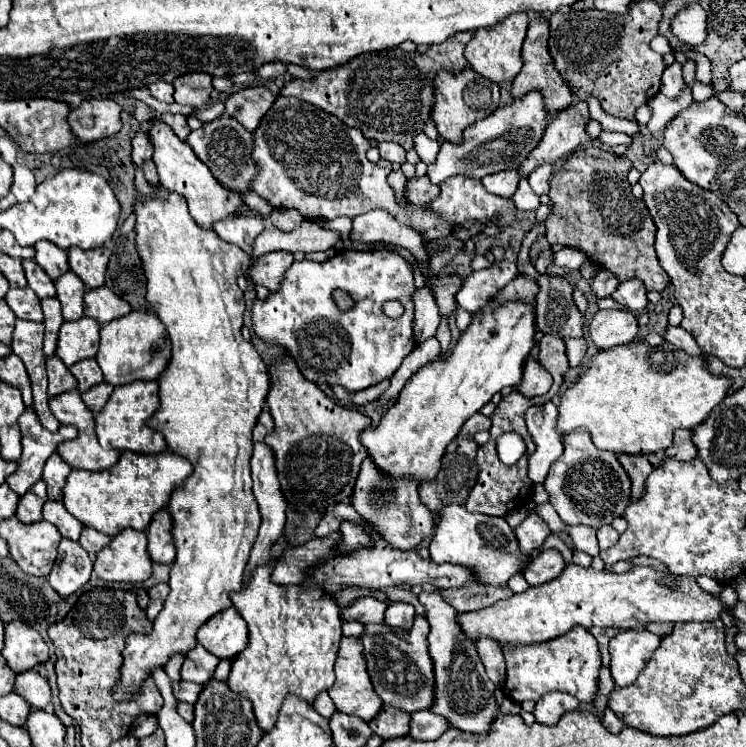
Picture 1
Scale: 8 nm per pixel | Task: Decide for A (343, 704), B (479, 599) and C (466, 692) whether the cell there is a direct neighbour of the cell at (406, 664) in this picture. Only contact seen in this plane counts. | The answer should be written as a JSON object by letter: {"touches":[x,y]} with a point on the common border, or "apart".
{"A":{"touches":[368,673]},"B":"apart","C":{"touches":[431,659]}}

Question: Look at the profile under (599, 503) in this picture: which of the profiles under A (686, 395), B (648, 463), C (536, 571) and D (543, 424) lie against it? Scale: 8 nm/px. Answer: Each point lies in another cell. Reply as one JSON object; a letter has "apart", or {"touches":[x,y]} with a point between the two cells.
{"A":{"touches":[591,439]},"B":{"touches":[627,475]},"C":"apart","D":{"touches":[555,460]}}

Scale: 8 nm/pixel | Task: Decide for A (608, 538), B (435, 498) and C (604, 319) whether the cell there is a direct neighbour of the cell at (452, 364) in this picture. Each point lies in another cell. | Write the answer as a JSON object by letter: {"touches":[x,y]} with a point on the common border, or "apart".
{"A":"apart","B":{"touches":[436,473]},"C":"apart"}

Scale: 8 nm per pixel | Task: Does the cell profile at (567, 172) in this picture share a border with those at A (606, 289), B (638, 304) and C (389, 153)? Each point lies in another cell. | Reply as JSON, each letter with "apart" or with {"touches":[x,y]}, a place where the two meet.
{"A":{"touches":[611,272]},"B":{"touches":[638,280]},"C":"apart"}

